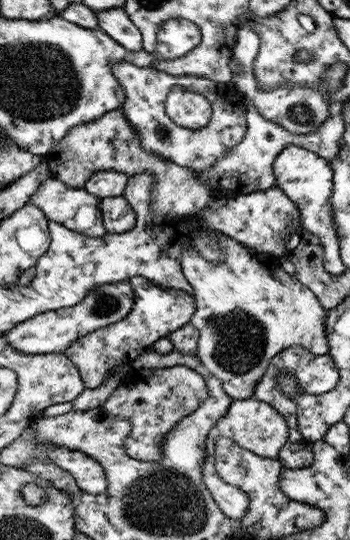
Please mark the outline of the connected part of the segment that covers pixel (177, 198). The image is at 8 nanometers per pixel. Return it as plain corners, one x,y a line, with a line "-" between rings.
122,110
106,113
94,121
72,127
43,156
51,177
62,181
70,188
83,188
95,173
115,171
125,173
128,178
146,174
152,179
152,212
154,214
174,214
189,216
206,208
212,199
212,187
194,179
193,172
174,164
172,161
160,160
142,147
140,135
134,131
133,124
127,120

